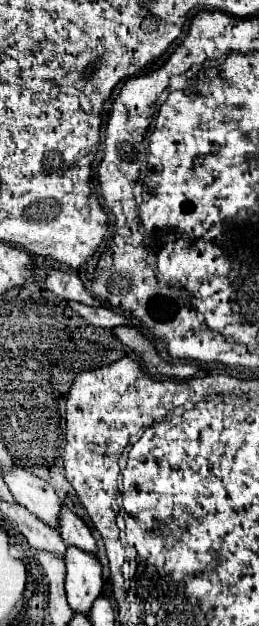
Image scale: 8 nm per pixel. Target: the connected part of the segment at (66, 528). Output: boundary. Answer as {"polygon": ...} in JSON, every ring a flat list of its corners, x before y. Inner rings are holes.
{"polygon":[[66,506,62,508,62,514,60,514,60,536,64,538,64,542,68,546,88,550,90,554,98,552,90,528,74,512,70,512]]}

